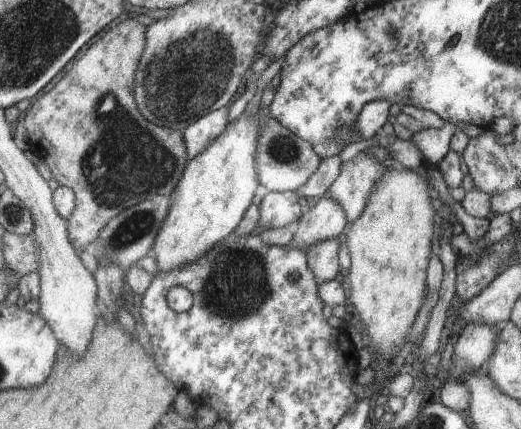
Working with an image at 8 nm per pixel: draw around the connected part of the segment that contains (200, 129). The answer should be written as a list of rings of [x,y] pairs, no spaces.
[[[224,106],[197,122],[191,123],[184,129],[184,138],[187,147],[187,157],[193,160],[202,153],[210,143],[221,136],[228,125],[228,107]]]

